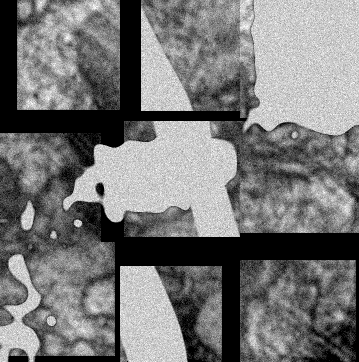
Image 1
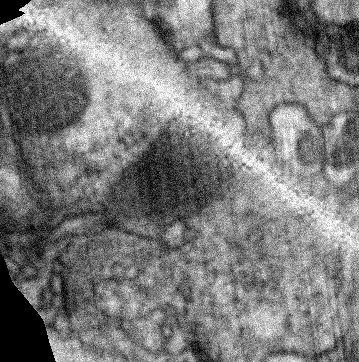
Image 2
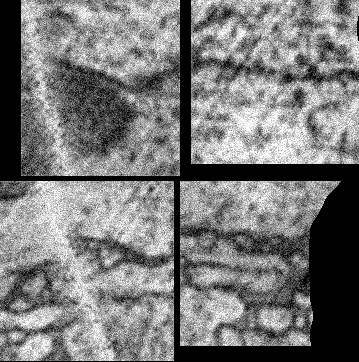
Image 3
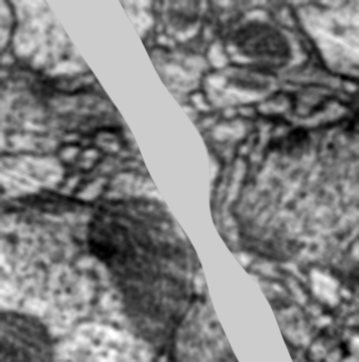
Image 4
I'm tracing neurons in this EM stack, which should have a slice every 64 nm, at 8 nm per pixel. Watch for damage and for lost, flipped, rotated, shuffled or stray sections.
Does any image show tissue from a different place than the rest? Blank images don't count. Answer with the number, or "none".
3

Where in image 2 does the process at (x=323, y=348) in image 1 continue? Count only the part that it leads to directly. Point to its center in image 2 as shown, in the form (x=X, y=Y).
(x=106, y=252)

